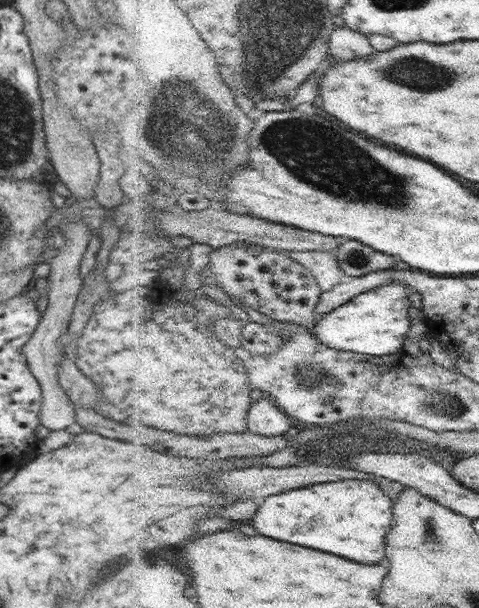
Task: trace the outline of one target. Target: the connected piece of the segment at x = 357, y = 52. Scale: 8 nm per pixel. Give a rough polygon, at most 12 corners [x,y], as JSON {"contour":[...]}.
{"contour":[[344,24],[334,30],[330,54],[339,61],[370,57],[367,35]]}

